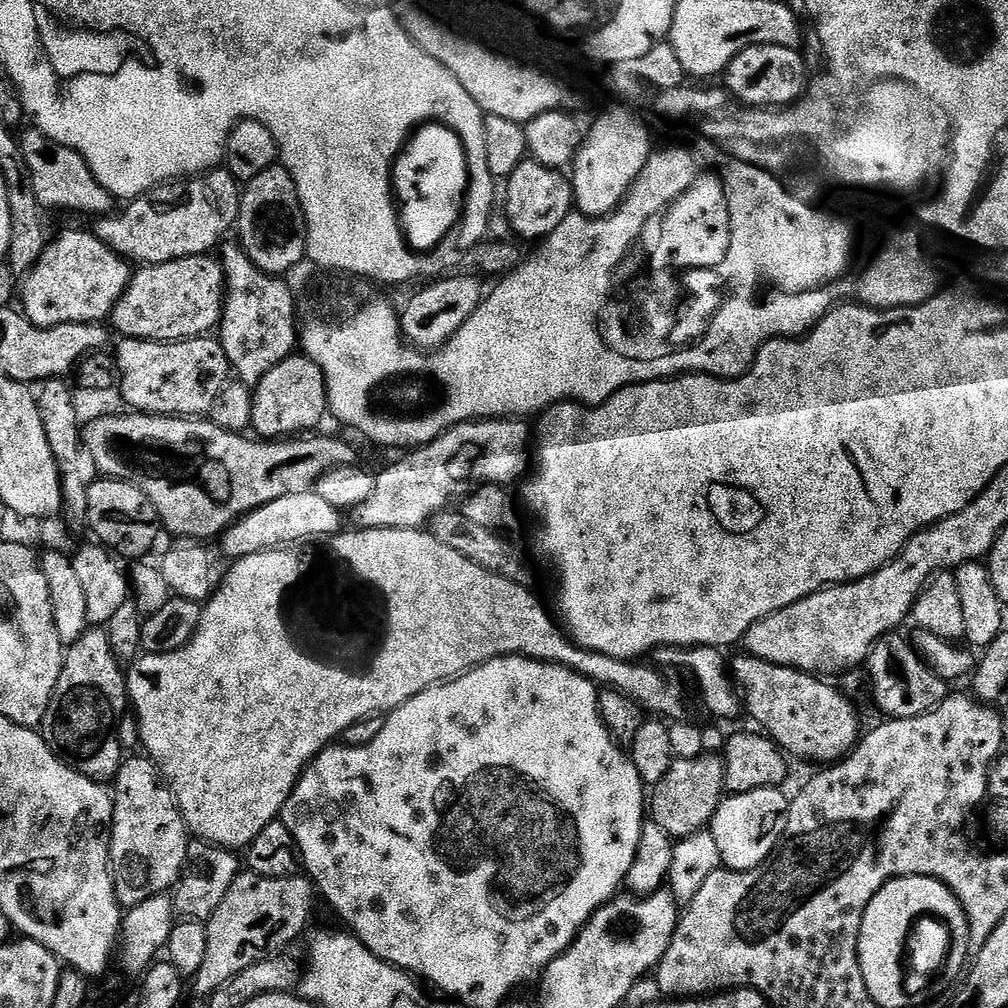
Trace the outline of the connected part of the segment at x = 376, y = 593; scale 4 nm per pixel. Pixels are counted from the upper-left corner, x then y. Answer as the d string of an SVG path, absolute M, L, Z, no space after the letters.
M361 528L351 531L341 530L335 536L327 537L317 544L308 542L303 546L271 548L235 561L231 565L232 569L225 576L223 573L218 587L203 605L196 633L192 635L189 644L173 652L141 655L127 669L126 696L130 701L130 708L132 704L131 711L136 717L136 727L140 730L143 751L149 752L145 753L156 765L172 795L176 797L180 817L193 837L214 844L218 848L247 849L248 844L254 842L254 838L258 838L258 834L262 834L262 830L266 830L266 826L270 826L270 822L279 817L280 811L284 809L284 803L288 801L294 786L300 780L301 772L308 767L308 763L316 759L323 748L339 741L346 729L354 726L354 722L367 716L392 712L410 698L414 698L414 694L432 688L436 684L442 684L445 680L461 676L468 669L485 664L496 656L522 655L547 664L560 664L563 668L574 670L579 676L585 676L597 686L607 686L611 691L621 692L623 696L640 705L645 713L655 714L672 722L679 721L683 717L680 715L684 712L684 704L680 701L679 694L660 677L663 675L655 667L647 663L644 665L644 662L619 660L610 658L606 654L588 652L585 648L579 648L561 631L557 621L555 619L552 621L548 617L547 610L536 601L534 593L524 589L526 587L523 583L507 580L496 572L482 570L482 566L474 566L470 558L462 558L458 550L450 550L450 546L442 546L442 542L438 542L438 538L434 538L427 530Z

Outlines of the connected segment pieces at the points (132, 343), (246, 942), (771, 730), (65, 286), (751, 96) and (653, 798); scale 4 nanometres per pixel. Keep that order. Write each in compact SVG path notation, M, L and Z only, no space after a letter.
M124 338L119 342L114 349L116 369L120 371L118 392L124 395L127 407L137 412L204 418L220 403L220 395L230 383L230 365L219 339L161 342Z
M241 871L226 890L226 898L206 922L206 958L196 972L196 992L203 998L212 997L230 978L242 974L246 966L262 962L287 949L295 936L304 932L312 912L314 885L307 875L294 878L266 878L257 872Z
M739 654L730 660L730 675L742 693L742 704L771 739L780 745L789 757L801 756L804 760L817 760L820 766L831 766L844 759L856 747L861 735L860 720L847 698L827 684L827 679L800 672L797 668L783 668L756 656Z
M95 231L64 232L60 237L49 239L44 252L38 258L32 271L22 280L22 300L24 296L23 315L27 316L34 326L49 328L63 324L94 324L109 319L130 279L130 264L124 257L110 250L96 237Z
M751 44L728 63L722 73L723 87L744 106L753 108L786 108L796 103L806 91L804 60L795 48L773 44Z
M705 754L698 758L673 759L670 770L650 792L651 823L662 826L673 838L692 836L709 827L713 814L725 799L724 762L719 755Z

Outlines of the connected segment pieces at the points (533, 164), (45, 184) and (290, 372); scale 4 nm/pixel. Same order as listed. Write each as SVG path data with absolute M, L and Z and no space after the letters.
M525 158L506 181L508 187L508 220L524 240L539 242L549 236L573 211L572 181L563 171L548 168L533 158Z
M29 130L20 140L20 149L26 158L26 166L30 170L30 182L34 190L34 198L38 198L41 209L61 208L64 212L85 212L95 217L97 214L108 214L113 211L112 193L94 178L90 166L73 148L54 142L46 134Z
M293 354L287 356L262 382L258 382L252 394L252 426L251 431L260 438L292 438L297 434L308 434L323 422L324 416L329 415L328 391L326 390L326 378L322 370L309 356Z

